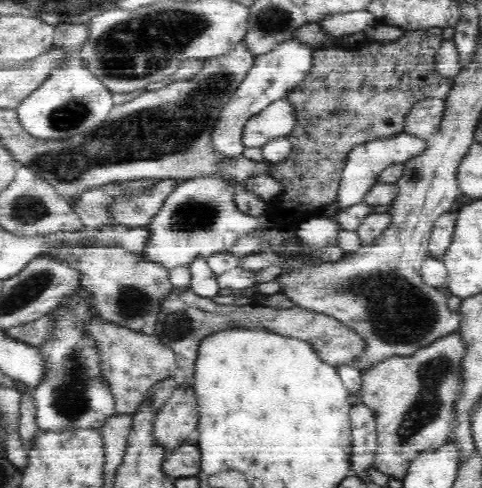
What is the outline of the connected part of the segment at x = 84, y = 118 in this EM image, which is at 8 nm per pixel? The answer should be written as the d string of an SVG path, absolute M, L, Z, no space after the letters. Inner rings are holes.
M78 53L68 55L53 68L44 84L16 108L18 120L28 134L62 140L90 130L108 118L114 108L112 93L86 66L88 63Z

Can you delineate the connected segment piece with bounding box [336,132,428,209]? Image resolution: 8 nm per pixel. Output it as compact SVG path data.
M398 133L394 137L367 142L364 145L352 149L342 169L342 178L338 188L336 201L338 208L346 209L347 206L358 205L364 202L368 192L378 182L378 176L387 166L400 164L418 157L420 153L426 152L428 142L426 138L416 138L415 135Z

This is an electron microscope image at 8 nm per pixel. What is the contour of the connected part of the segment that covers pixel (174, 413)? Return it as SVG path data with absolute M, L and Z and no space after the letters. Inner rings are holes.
M176 389L157 412L152 426L154 441L171 452L184 444L197 445L199 410L193 389Z

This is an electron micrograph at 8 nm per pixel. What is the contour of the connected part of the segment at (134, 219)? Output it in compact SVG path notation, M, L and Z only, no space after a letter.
M162 179L152 190L138 190L130 196L118 196L110 202L110 213L115 224L123 224L130 228L146 227L148 222L160 210L165 196L172 190L174 179Z

